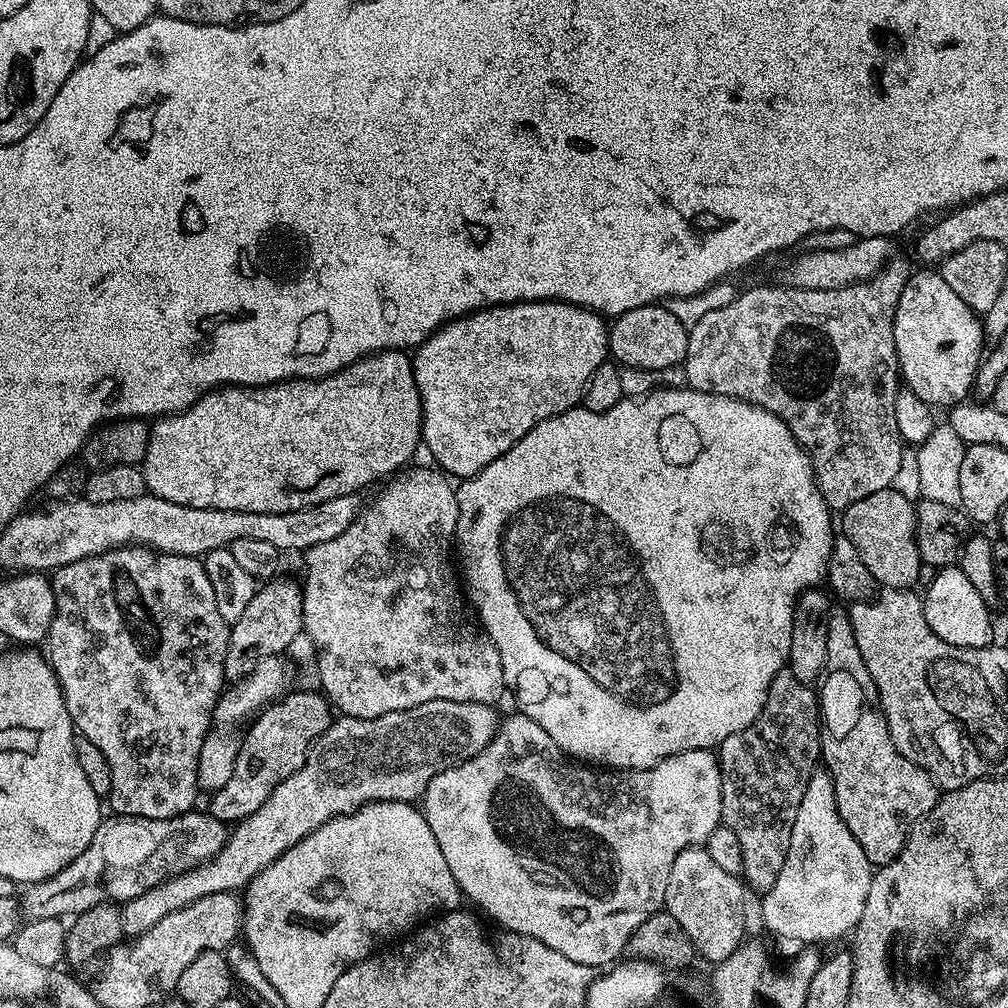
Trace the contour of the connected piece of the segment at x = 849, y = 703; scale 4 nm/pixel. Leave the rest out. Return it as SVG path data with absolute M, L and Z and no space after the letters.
M840 606L833 607L828 613L826 666L818 684L818 703L822 721L820 754L823 767L834 782L838 814L842 822L846 822L850 834L854 834L858 846L866 850L866 858L873 866L889 864L902 850L913 824L936 805L938 785L925 768L907 760L894 746L884 711L880 709L880 695L874 686L874 678L870 678L866 662L862 662L862 650L858 650L847 611Z

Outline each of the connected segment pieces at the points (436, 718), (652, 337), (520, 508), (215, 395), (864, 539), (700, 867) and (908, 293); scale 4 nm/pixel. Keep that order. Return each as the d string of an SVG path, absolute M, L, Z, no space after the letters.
M435 700L434 702L422 702L422 706L414 706L410 710L394 710L394 714L382 714L382 718L363 720L362 718L354 718L353 716L340 716L339 718L333 719L332 725L310 746L310 750L306 754L306 762L302 762L302 766L298 770L294 770L294 774L290 774L290 778L286 778L286 782L278 782L278 786L274 786L274 794L270 794L270 798L266 798L266 802L262 802L262 806L258 806L258 810L254 810L254 814L250 814L245 820L239 821L239 823L227 833L225 845L222 846L216 856L210 858L204 864L198 865L196 868L188 869L184 873L179 873L177 876L165 880L164 883L154 886L154 890L146 890L146 894L142 894L138 898L124 901L120 913L122 914L125 933L127 933L129 937L140 936L148 930L150 926L154 926L154 922L159 922L161 918L166 918L166 914L170 914L174 910L182 910L182 906L190 906L190 902L198 902L198 898L206 898L206 894L222 894L223 892L236 892L237 890L243 889L249 881L257 876L270 862L274 862L274 858L278 858L286 850L290 850L290 846L294 846L299 840L306 838L314 830L318 830L318 826L322 826L326 821L331 820L333 816L345 816L354 810L358 810L363 804L373 804L379 800L385 800L386 802L419 801L421 797L423 797L430 778L442 774L447 768L452 768L455 764L461 764L463 760L474 758L489 744L494 738L498 727L496 710L491 704Z
M657 302L638 306L638 310L626 310L626 314L615 317L608 330L608 350L611 359L625 368L642 370L672 370L683 365L688 349L689 329L671 312Z
M661 386L644 396L625 396L623 400L618 402L618 406L610 406L610 410L605 412L591 412L583 406L577 406L554 418L546 418L542 422L538 422L538 426L534 426L534 430L530 430L530 434L526 434L517 444L510 446L510 450L506 450L506 454L502 458L494 458L494 462L490 462L490 466L483 468L477 476L461 479L456 488L458 522L456 523L454 548L459 556L459 567L462 569L462 584L474 612L474 607L476 607L477 613L475 612L475 615L478 617L480 627L494 642L494 646L498 650L498 658L502 658L502 674L507 691L510 696L516 699L516 704L520 707L517 709L534 722L538 722L538 726L542 726L542 730L546 730L546 734L550 734L550 738L554 738L554 742L567 756L577 762L603 766L608 770L653 768L659 760L677 756L686 750L698 750L699 748L716 750L719 749L722 742L726 742L726 738L730 738L730 734L738 734L742 730L746 730L746 726L750 726L756 721L768 697L770 682L774 682L778 673L785 671L790 654L792 618L796 614L796 602L800 599L800 593L817 587L825 579L834 539L834 531L832 532L834 512L828 507L828 503L825 502L824 496L816 484L812 458L807 450L796 441L794 434L786 426L786 422L781 416L775 416L765 408L747 404L745 400L735 400L732 396L699 392L687 386L676 387Z
M385 350L373 352L370 356L361 356L350 366L338 370L333 376L322 376L319 380L283 380L281 384L267 384L264 388L225 386L199 396L186 411L171 416L161 416L151 425L142 465L144 486L151 495L166 498L166 502L178 502L182 506L195 508L238 510L254 514L282 514L302 510L318 502L326 502L330 498L338 498L351 492L363 493L362 490L367 484L380 479L383 481L399 473L407 465L404 463L415 454L416 447L418 449L421 447L421 419L420 395L418 386L414 382L412 356L404 350Z
M892 487L886 490L878 490L878 494L870 494L866 498L861 498L859 502L854 502L854 506L843 509L838 524L842 527L842 534L851 544L854 550L858 550L858 558L862 558L862 563L866 565L866 570L876 580L881 589L902 588L911 589L919 578L920 555L916 545L916 504L913 501L902 498L898 490Z
M689 846L682 850L682 854L678 854L678 858L674 858L674 866L670 866L670 882L666 882L664 908L678 921L678 926L682 926L686 934L690 934L690 942L697 953L717 965L730 958L730 954L734 954L734 950L738 950L738 946L745 943L744 892L746 893L746 888L741 877L726 874L726 870L718 867L710 858L707 847Z
M913 271L909 275L902 290L902 298L898 298L898 310L894 314L894 346L900 363L900 374L906 387L918 394L922 402L933 406L962 404L969 399L973 391L976 372L986 352L984 325L981 317L954 294L954 290L939 271L924 271L928 272Z

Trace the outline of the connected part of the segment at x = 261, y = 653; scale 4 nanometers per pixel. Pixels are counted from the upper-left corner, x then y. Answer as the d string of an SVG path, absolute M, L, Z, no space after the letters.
M273 578L257 587L254 598L250 598L246 610L237 620L231 621L228 633L228 649L224 659L224 679L235 682L250 674L262 658L283 656L287 653L290 642L297 637L304 627L302 614L301 585L292 580Z

